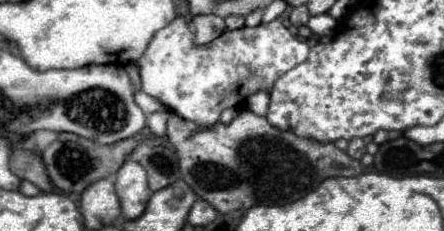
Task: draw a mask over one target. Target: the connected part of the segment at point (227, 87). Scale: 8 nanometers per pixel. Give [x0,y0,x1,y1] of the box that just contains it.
[137,17,309,125]

